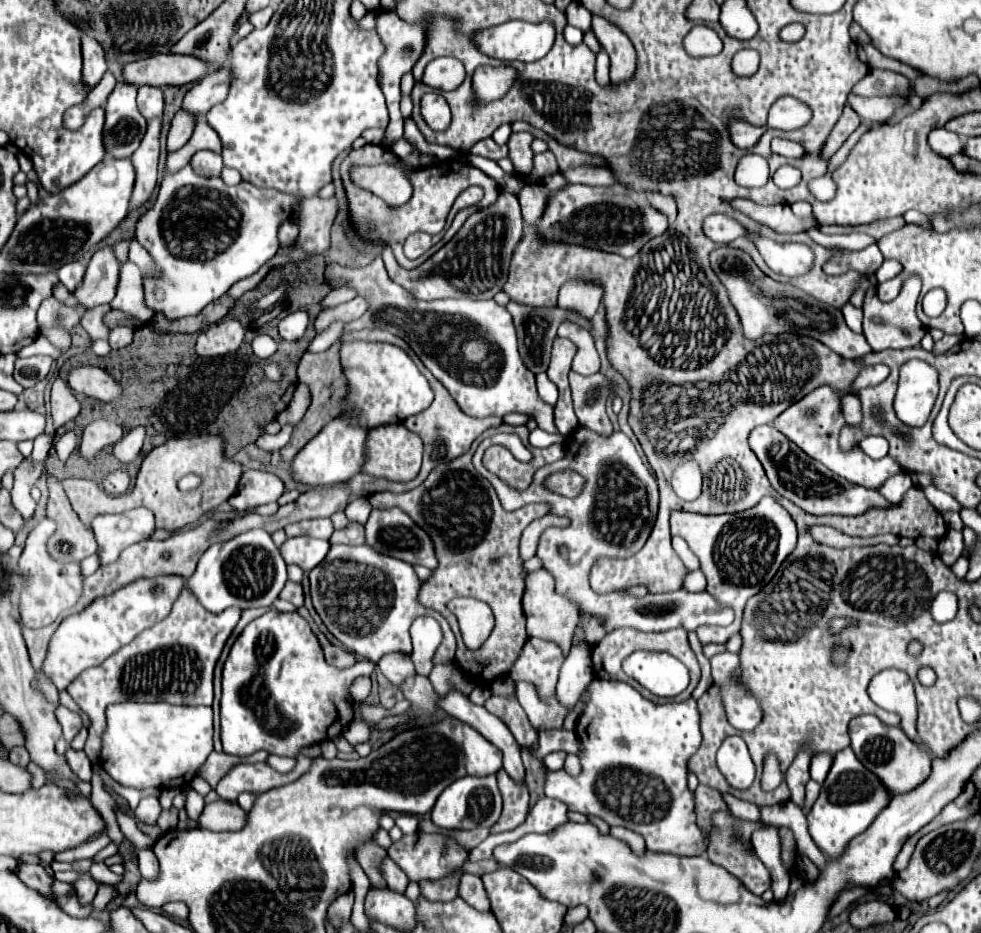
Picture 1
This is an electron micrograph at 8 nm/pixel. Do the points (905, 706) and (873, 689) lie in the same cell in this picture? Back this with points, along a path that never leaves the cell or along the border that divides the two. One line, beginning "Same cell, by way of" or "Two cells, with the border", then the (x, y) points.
Same cell, by way of (889, 690)

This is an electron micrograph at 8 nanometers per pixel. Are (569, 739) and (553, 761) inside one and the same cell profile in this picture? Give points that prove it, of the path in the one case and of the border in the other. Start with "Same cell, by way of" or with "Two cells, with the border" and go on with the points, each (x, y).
Two cells, with the border (543, 763), (545, 755), (549, 755), (549, 753), (558, 750), (563, 750), (565, 751), (565, 753), (568, 754)

